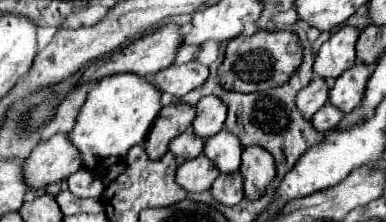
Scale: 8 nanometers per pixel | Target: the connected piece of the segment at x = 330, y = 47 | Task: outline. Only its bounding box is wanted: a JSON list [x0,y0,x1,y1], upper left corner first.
[314,25,360,81]

